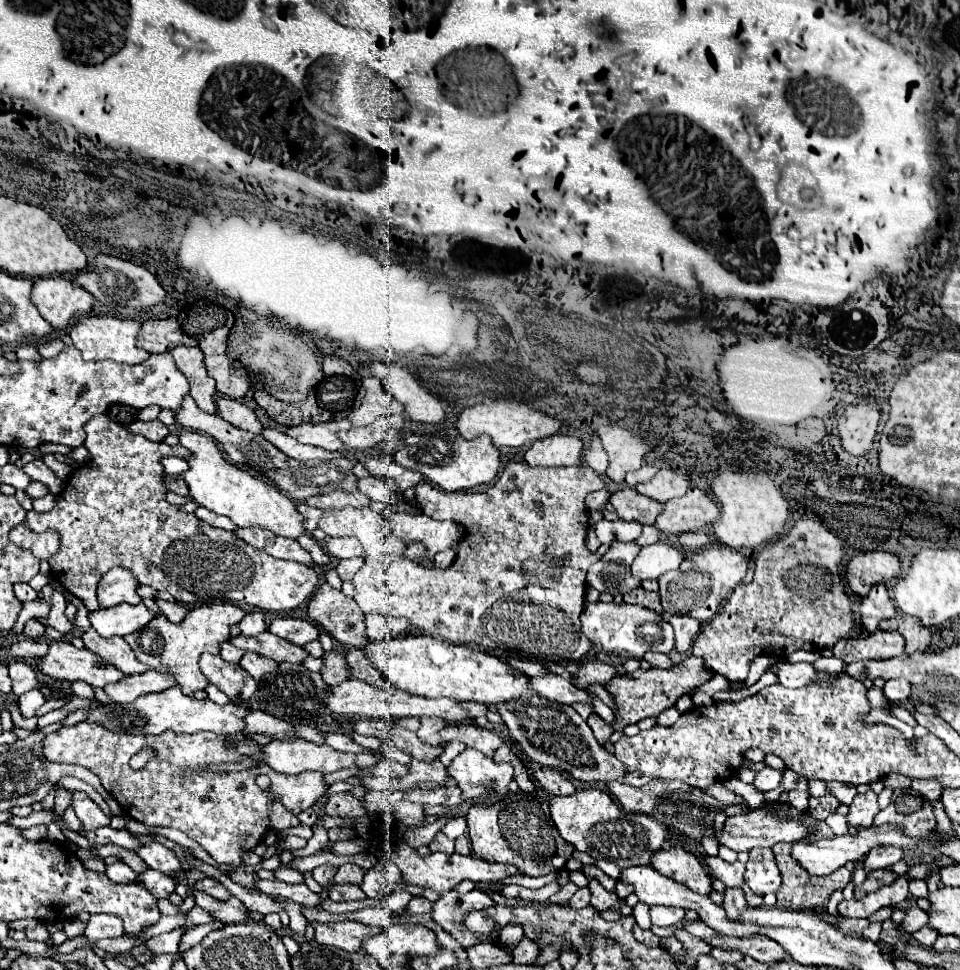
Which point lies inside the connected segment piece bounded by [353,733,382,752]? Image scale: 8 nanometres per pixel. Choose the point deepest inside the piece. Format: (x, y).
(371, 743)

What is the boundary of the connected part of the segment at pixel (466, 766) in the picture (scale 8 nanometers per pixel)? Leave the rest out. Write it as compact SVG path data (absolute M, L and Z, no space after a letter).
M466 748L454 758L448 774L456 780L464 800L496 804L496 800L510 794L508 784L512 782L512 766L498 764L474 748Z

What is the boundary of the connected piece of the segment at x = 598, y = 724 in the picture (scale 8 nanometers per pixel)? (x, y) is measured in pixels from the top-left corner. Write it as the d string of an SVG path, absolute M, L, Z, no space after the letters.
M596 712L590 714L590 718L588 718L586 722L588 722L588 726L594 730L594 736L596 736L598 744L600 744L600 746L606 746L606 742L610 740L614 728L612 728L608 722L604 722Z

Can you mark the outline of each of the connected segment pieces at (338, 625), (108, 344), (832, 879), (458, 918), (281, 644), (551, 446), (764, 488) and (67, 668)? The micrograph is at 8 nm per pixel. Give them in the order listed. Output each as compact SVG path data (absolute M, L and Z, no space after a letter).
M322 584L308 602L308 616L322 624L342 646L362 648L368 644L364 632L364 612L342 590Z
M112 316L82 318L70 328L68 334L74 346L82 352L84 360L116 360L116 362L126 362L126 364L140 364L150 356L150 352L136 346L140 324L134 320L118 320Z
M780 842L772 846L772 852L776 856L778 868L782 872L782 886L778 890L778 908L812 908L812 912L820 910L828 898L832 896L832 892L836 890L844 890L844 886L852 880L852 874L846 868L838 868L836 872L828 874L828 876L808 876L808 872L804 872L804 868L800 868L800 864L796 864L796 860L792 860L792 842Z
M474 888L466 894L460 894L456 890L450 890L446 892L444 896L440 896L436 902L434 902L434 908L432 908L432 918L436 920L438 926L442 926L448 934L452 934L452 930L456 930L458 934L454 936L462 946L474 946L476 944L476 934L474 932L468 932L464 926L462 926L462 916L472 910L472 908L486 908L486 906L492 906L494 900Z
M264 630L262 634L258 636L234 636L232 638L232 644L236 648L242 648L242 650L252 650L256 654L262 654L266 658L272 658L274 662L294 662L294 664L302 664L310 654L298 646L298 644L292 644L268 630Z
M556 434L552 438L536 440L524 460L532 466L582 466L584 462L584 442L576 436Z
M724 472L712 482L712 490L722 504L722 516L714 522L716 538L734 548L760 548L764 544L774 542L780 534L784 534L786 522L790 518L788 500L774 486L774 482L766 474L752 472Z
M52 642L48 654L40 660L40 670L60 680L84 680L90 686L104 688L110 682L118 682L124 674L106 664L98 654L88 648L74 648L70 642Z

